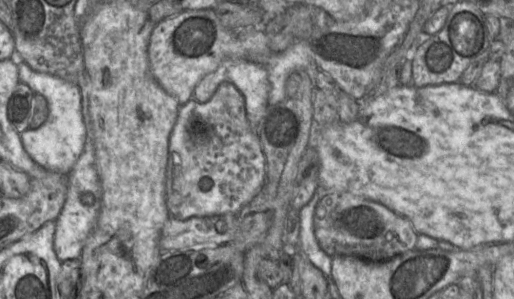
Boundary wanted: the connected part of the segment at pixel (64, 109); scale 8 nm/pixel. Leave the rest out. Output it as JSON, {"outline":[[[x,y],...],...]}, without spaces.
{"outline":[[[17,61],[18,76],[34,92],[42,95],[48,104],[49,114],[43,125],[20,133],[24,150],[30,158],[48,172],[68,176],[81,155],[85,143],[85,125],[81,111],[81,94],[76,84],[47,73],[34,71],[25,62]]]}

